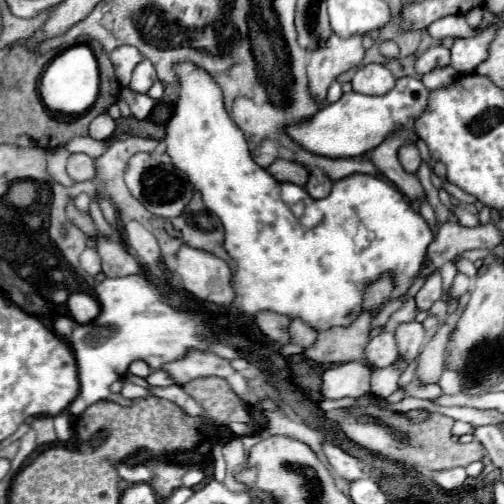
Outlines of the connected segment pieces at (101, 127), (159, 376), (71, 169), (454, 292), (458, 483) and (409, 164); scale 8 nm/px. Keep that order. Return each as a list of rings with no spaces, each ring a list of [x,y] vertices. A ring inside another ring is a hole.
[[[104,113],[104,115],[98,115],[92,121],[92,125],[90,125],[90,137],[110,137],[114,129],[116,129],[114,119],[108,113]]]
[[[152,371],[148,377],[146,377],[148,385],[152,387],[168,387],[168,385],[174,385],[174,381],[168,377],[168,373],[164,371]]]
[[[72,153],[68,159],[68,175],[74,181],[88,181],[92,179],[92,157],[86,153]]]
[[[456,273],[454,283],[452,283],[452,287],[448,289],[448,299],[460,299],[464,293],[470,291],[470,287],[472,287],[470,277],[466,277],[464,273]]]
[[[456,467],[456,469],[448,469],[448,471],[430,471],[430,477],[442,489],[452,491],[452,489],[462,487],[462,483],[466,479],[466,469],[464,467]]]
[[[404,143],[400,145],[400,153],[398,153],[398,159],[402,163],[402,167],[408,171],[408,173],[416,173],[422,159],[420,159],[420,153],[418,153],[418,147],[414,143]]]

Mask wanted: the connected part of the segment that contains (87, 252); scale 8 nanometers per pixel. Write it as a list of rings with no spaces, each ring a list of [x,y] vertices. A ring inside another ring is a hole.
[[[86,247],[86,249],[82,251],[82,255],[80,255],[80,263],[82,263],[82,267],[84,267],[90,275],[100,273],[100,255],[96,253],[96,249]]]

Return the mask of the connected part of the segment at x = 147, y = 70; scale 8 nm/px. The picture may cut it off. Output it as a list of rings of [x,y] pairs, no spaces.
[[[142,59],[140,65],[136,65],[134,73],[132,73],[132,81],[128,85],[128,89],[132,89],[134,93],[148,93],[148,89],[152,87],[152,83],[156,81],[156,69],[148,59]]]

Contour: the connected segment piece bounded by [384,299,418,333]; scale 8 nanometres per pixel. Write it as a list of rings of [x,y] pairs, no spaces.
[[[408,299],[408,301],[404,303],[404,307],[400,307],[400,309],[398,309],[398,311],[396,311],[396,313],[390,317],[390,321],[386,323],[384,331],[390,331],[390,333],[394,333],[394,331],[396,331],[396,327],[398,327],[400,323],[414,321],[416,313],[418,313],[418,309],[416,309],[416,303],[414,303],[414,299]]]

